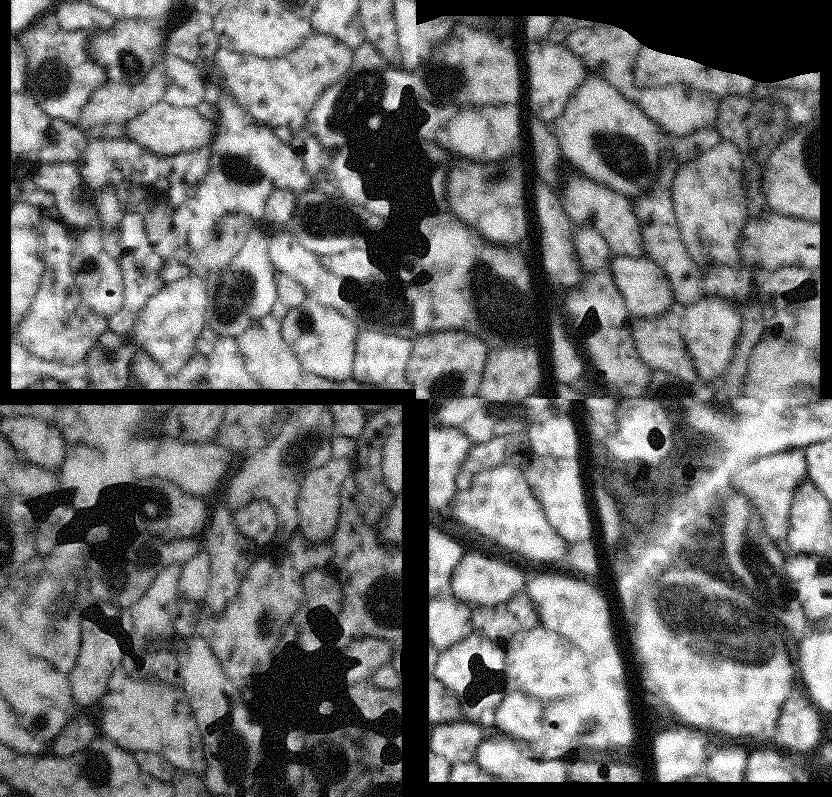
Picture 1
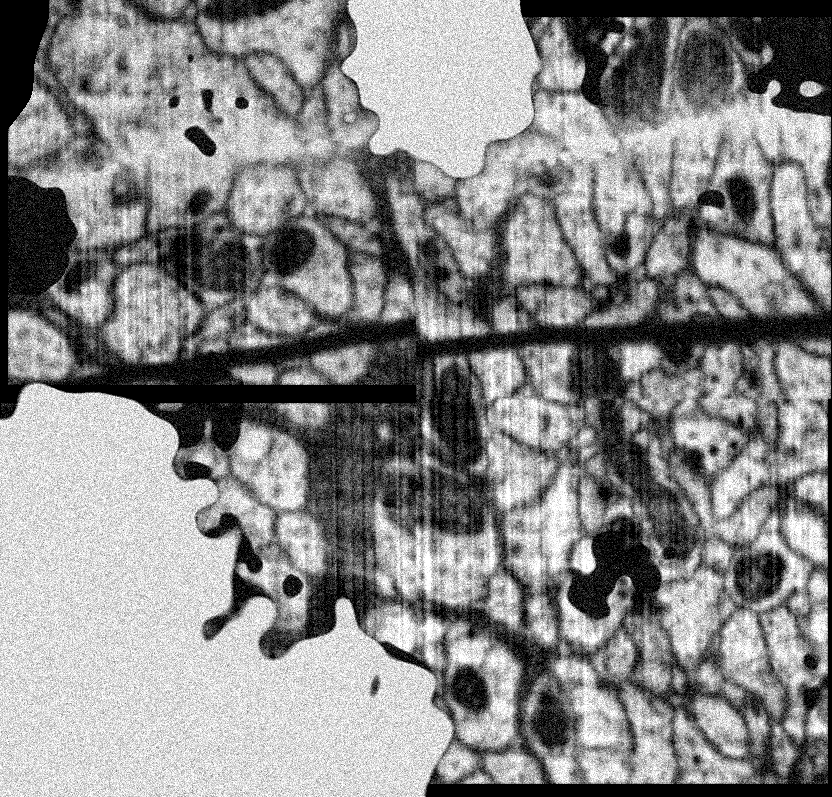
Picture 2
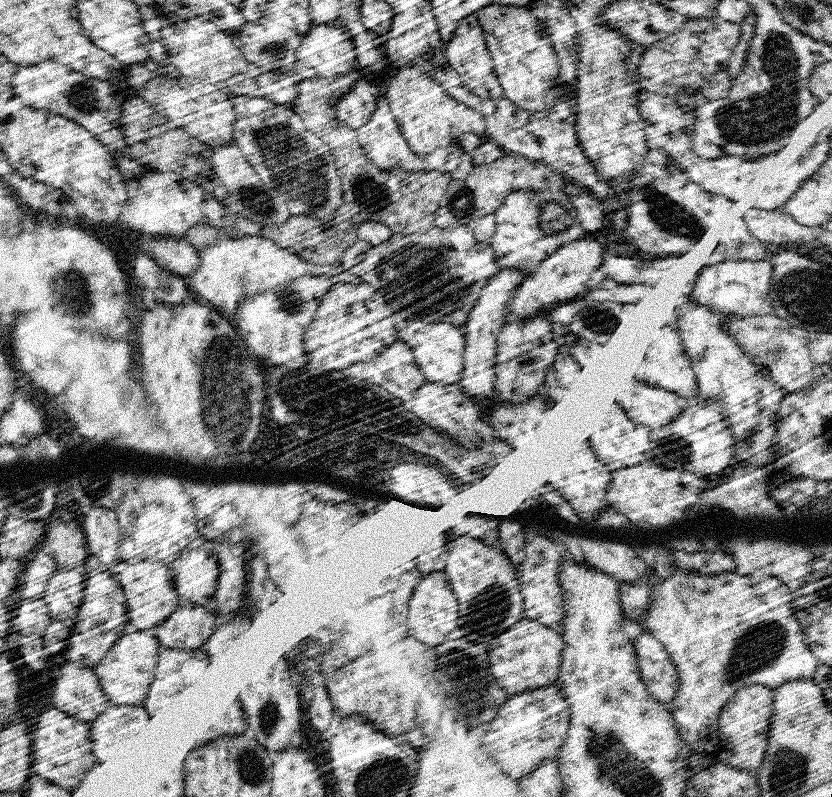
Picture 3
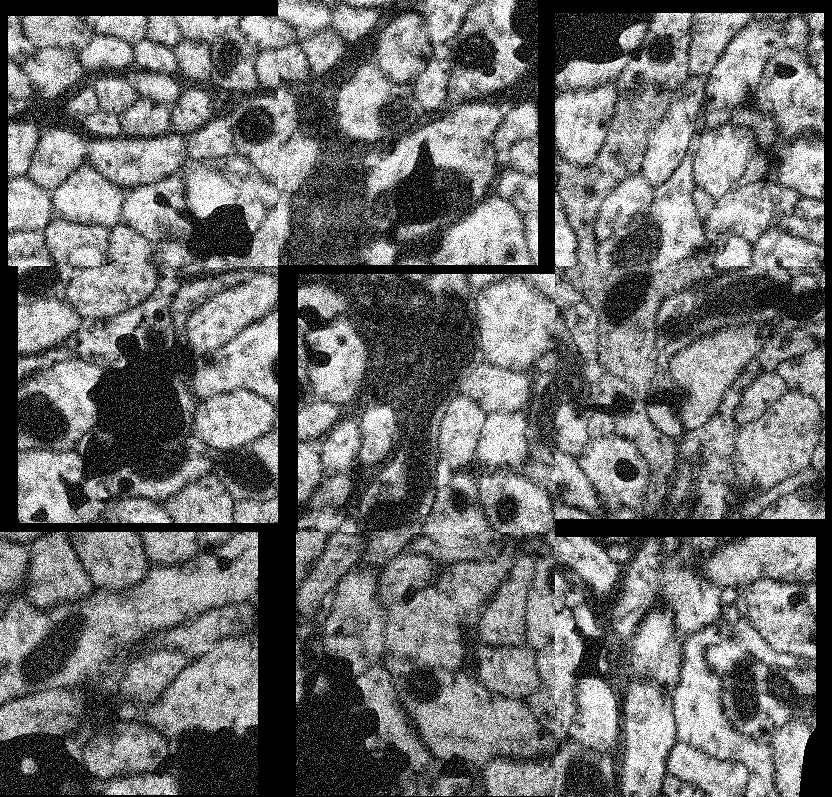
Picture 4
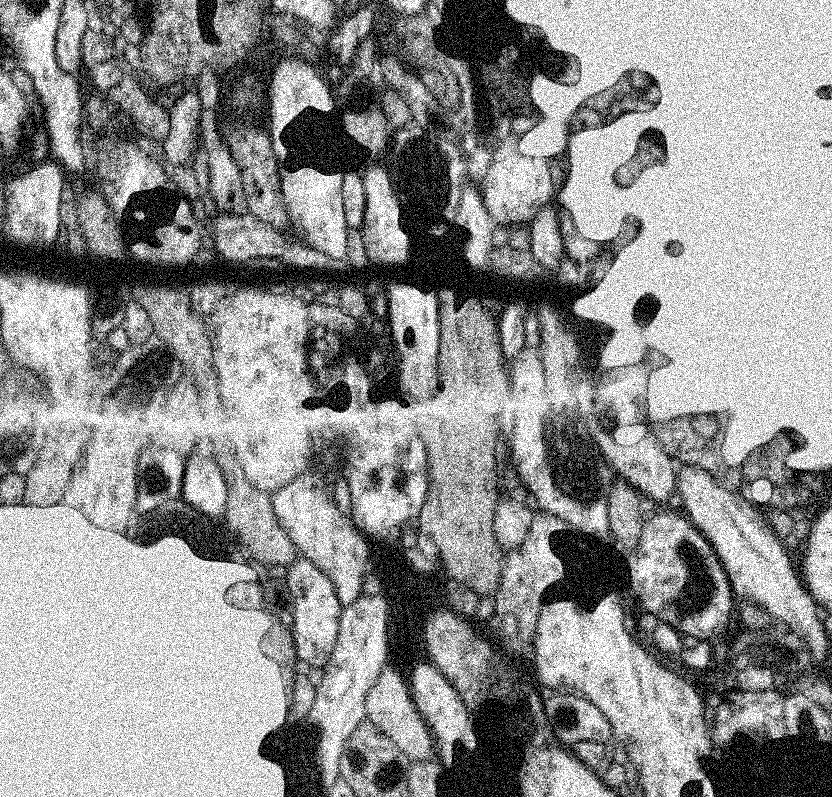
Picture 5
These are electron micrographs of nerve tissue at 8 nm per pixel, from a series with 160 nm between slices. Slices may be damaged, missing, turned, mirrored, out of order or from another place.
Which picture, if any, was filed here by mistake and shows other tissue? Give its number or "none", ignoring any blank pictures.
5

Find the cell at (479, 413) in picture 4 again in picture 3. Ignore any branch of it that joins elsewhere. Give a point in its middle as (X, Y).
(445, 406)

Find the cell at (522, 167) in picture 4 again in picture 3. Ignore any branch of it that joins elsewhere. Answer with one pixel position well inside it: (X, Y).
(177, 255)

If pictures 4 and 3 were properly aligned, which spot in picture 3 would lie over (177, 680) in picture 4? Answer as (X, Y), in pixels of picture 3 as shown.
(687, 657)

